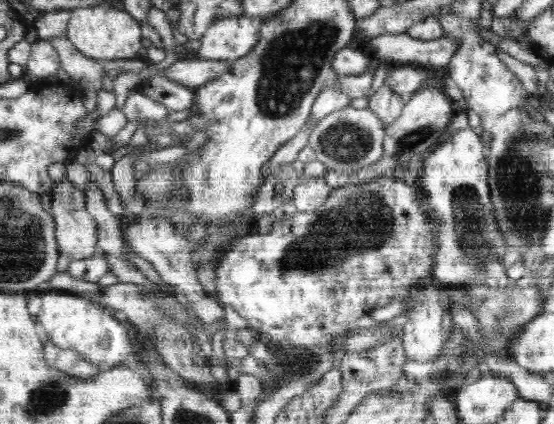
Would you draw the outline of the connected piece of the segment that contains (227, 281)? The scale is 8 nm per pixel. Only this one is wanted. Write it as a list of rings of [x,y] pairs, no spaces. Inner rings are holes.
[[[390,175],[374,179],[373,183],[364,185],[344,185],[334,188],[330,193],[326,203],[320,205],[314,211],[301,212],[296,210],[292,215],[282,221],[275,221],[268,234],[248,234],[238,238],[229,249],[219,256],[215,262],[214,283],[219,303],[232,307],[239,315],[247,321],[248,327],[253,331],[258,331],[271,346],[276,347],[301,347],[319,353],[324,350],[331,341],[338,336],[344,335],[348,330],[355,327],[356,321],[375,307],[379,299],[406,298],[416,284],[422,279],[432,276],[435,265],[434,255],[436,255],[436,229],[434,229],[432,215],[426,207],[425,194],[416,185],[406,185],[402,179],[396,179]]]

